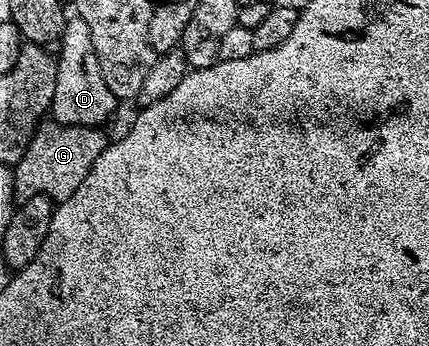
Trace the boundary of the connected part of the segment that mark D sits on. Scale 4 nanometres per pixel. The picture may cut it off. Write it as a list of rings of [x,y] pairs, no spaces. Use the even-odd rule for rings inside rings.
[[[76,16],[66,17],[65,27],[59,39],[61,51],[56,51],[57,75],[55,76],[55,96],[51,107],[52,121],[64,126],[96,126],[100,127],[119,106],[119,100],[107,88],[107,80],[103,80],[103,72],[99,72],[99,56],[95,56],[95,44],[91,44],[91,32],[87,29],[87,20]]]

